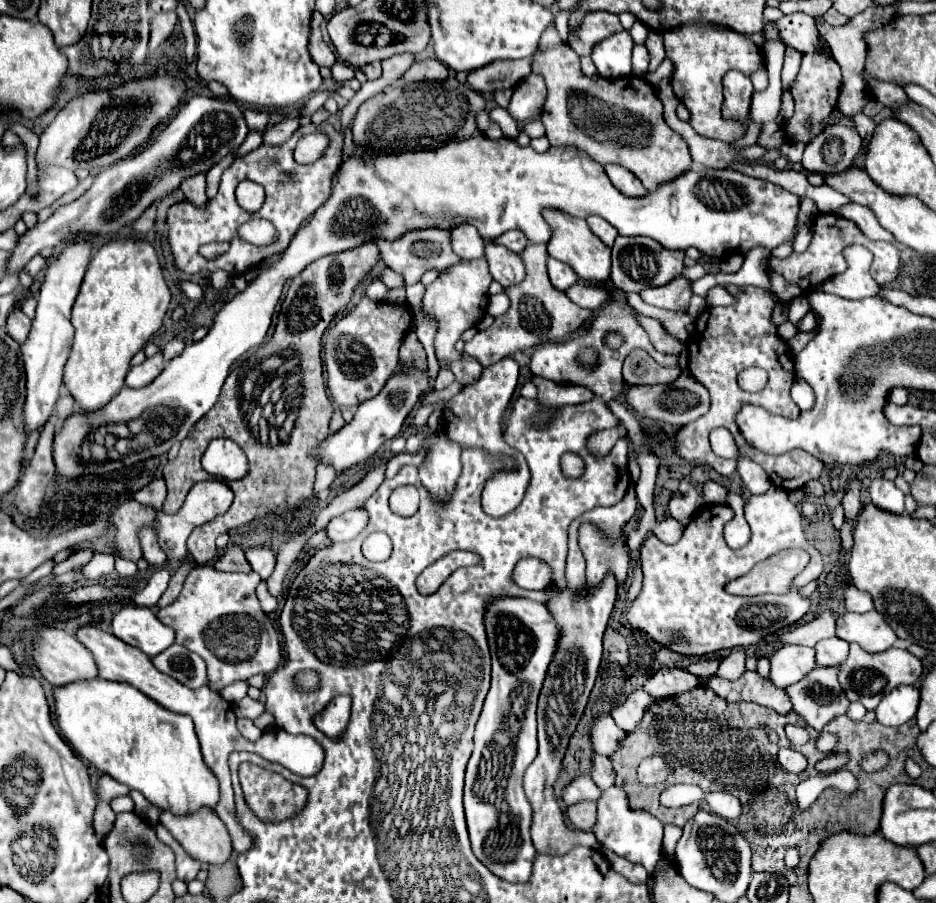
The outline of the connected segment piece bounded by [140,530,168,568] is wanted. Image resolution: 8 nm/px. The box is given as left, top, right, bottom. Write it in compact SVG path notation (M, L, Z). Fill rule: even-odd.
M144 530L144 532L140 534L140 542L142 542L142 546L144 546L144 558L148 560L148 564L154 566L154 568L162 568L168 558L164 556L164 552L162 552L162 548L160 548L160 544L158 544L156 534L154 534L152 530Z

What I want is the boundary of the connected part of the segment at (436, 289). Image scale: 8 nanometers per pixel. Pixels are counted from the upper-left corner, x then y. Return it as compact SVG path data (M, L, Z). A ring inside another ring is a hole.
M484 258L478 260L460 260L458 264L444 270L432 284L426 286L422 298L422 310L436 320L436 336L434 336L434 350L439 361L453 362L461 358L461 354L454 350L456 340L462 336L464 330L476 326L486 314L486 294L492 282L492 274L488 272L488 264Z

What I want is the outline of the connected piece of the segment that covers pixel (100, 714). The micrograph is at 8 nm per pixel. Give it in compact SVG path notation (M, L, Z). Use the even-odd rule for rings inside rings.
M84 678L74 680L64 686L54 686L54 704L56 704L56 720L64 740L74 748L74 752L94 764L100 772L112 776L120 784L142 792L154 806L162 810L170 810L176 814L196 812L202 806L214 808L218 802L218 780L208 772L198 738L194 732L194 724L184 714L174 714L148 696L140 694L132 684L124 682L108 682L102 678Z

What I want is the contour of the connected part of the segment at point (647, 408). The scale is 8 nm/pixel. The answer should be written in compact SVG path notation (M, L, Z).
M682 370L682 374L670 384L626 386L626 400L638 416L664 422L664 424L674 424L674 426L684 426L688 422L694 422L698 416L706 414L710 408L708 390L688 370Z

